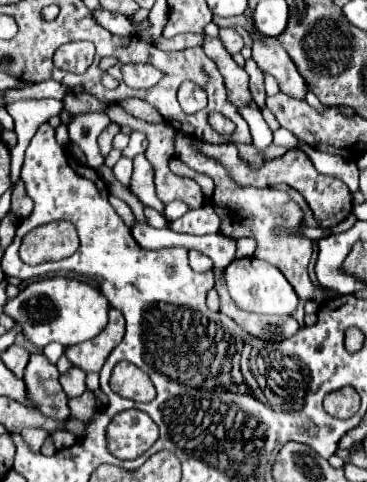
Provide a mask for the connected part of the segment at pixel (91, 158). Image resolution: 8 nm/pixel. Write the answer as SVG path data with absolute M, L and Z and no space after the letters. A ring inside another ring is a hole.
M89 112L89 114L75 114L71 116L67 128L71 142L75 142L87 156L87 164L91 168L99 168L103 164L103 156L97 148L97 136L105 126L109 126L109 118L105 112Z

